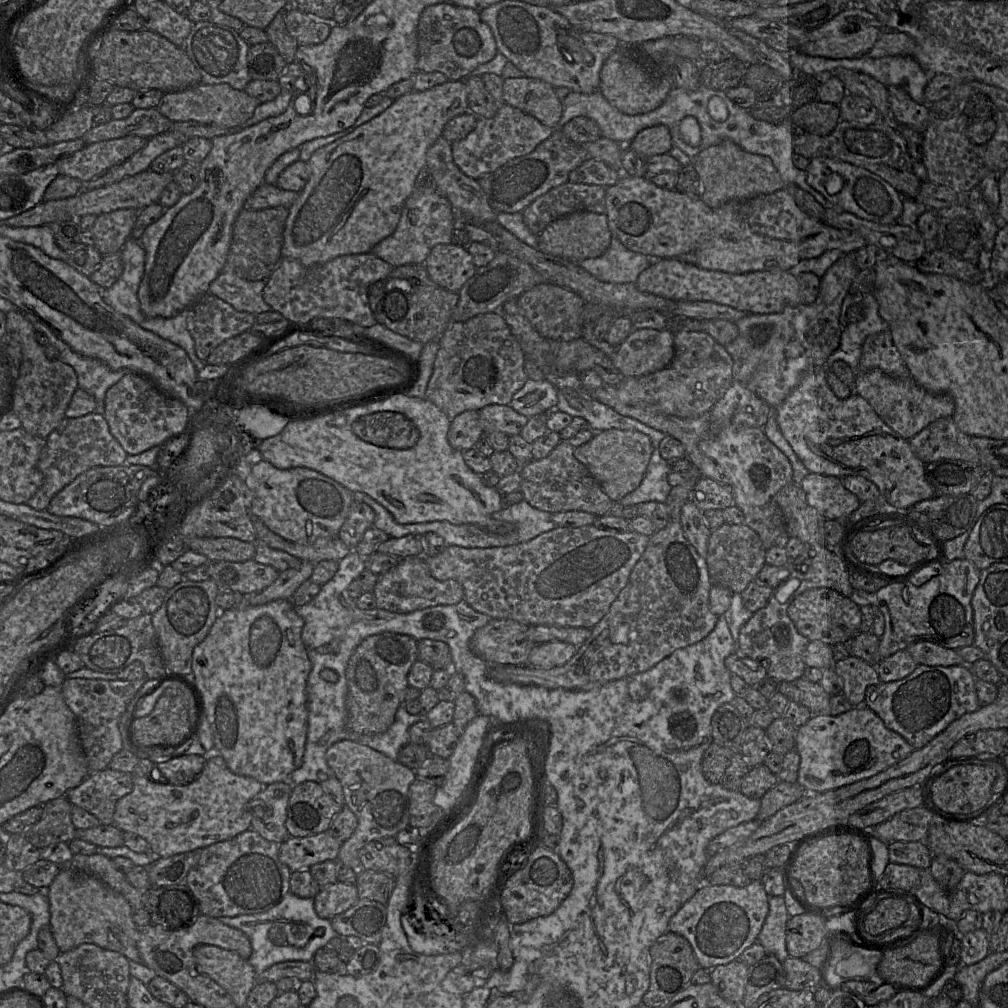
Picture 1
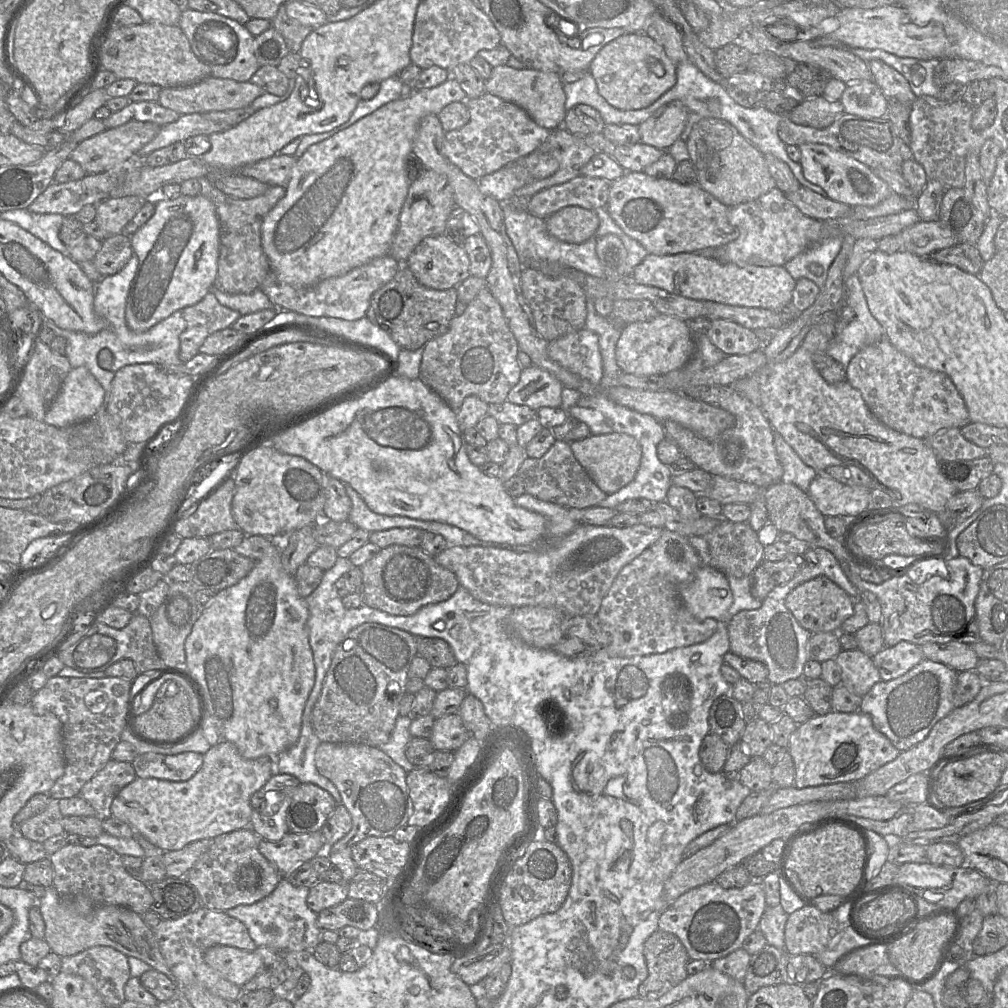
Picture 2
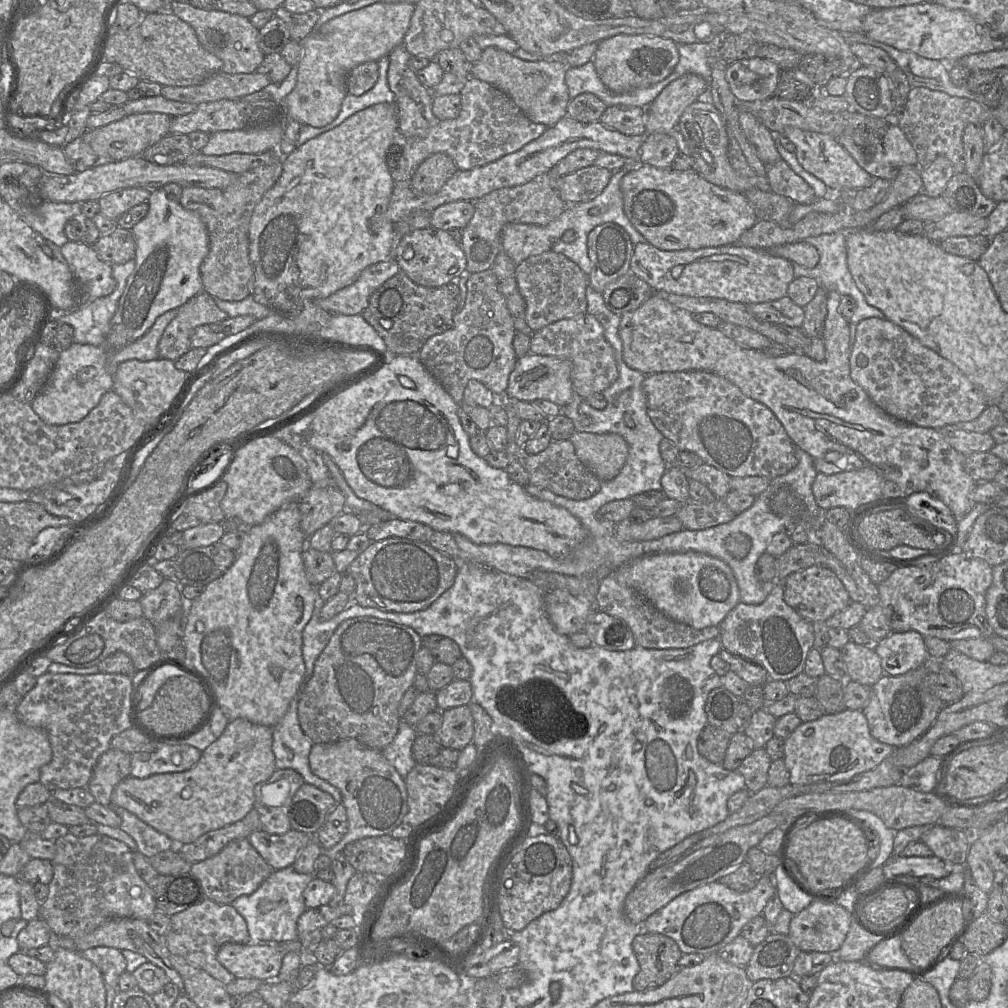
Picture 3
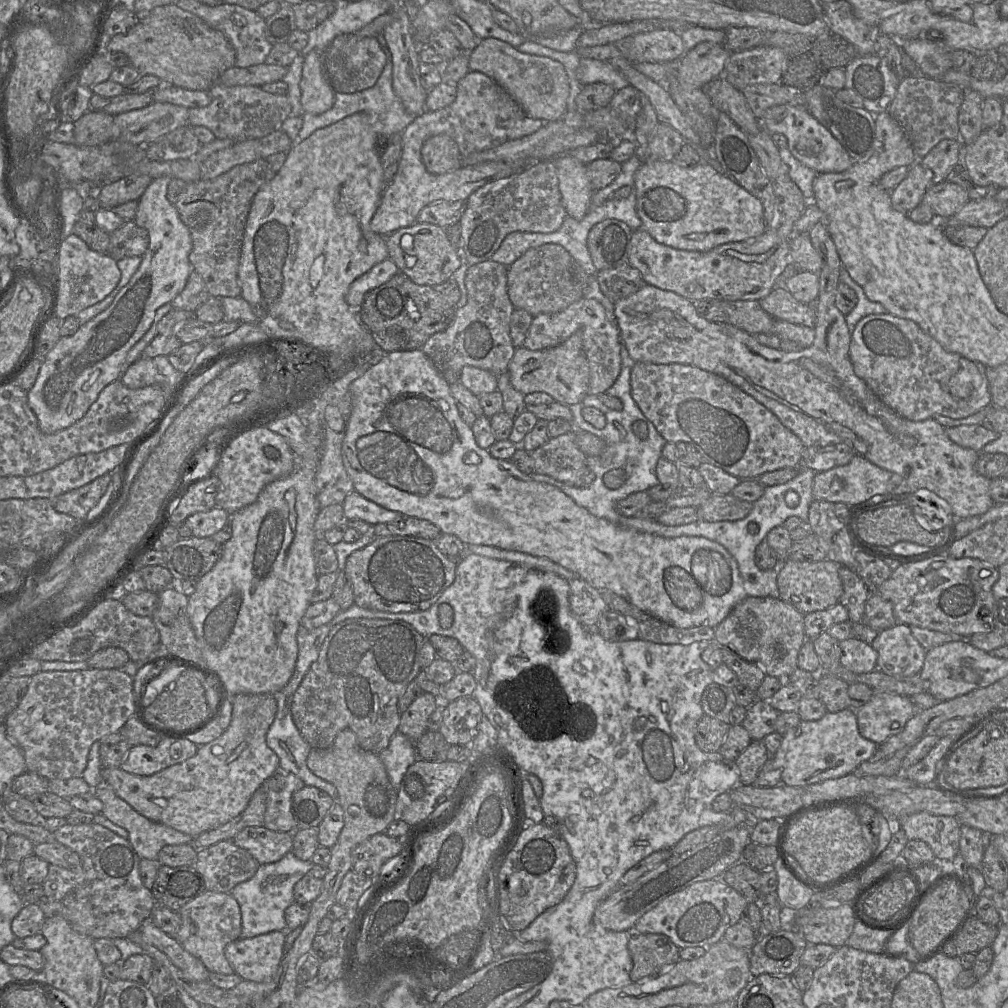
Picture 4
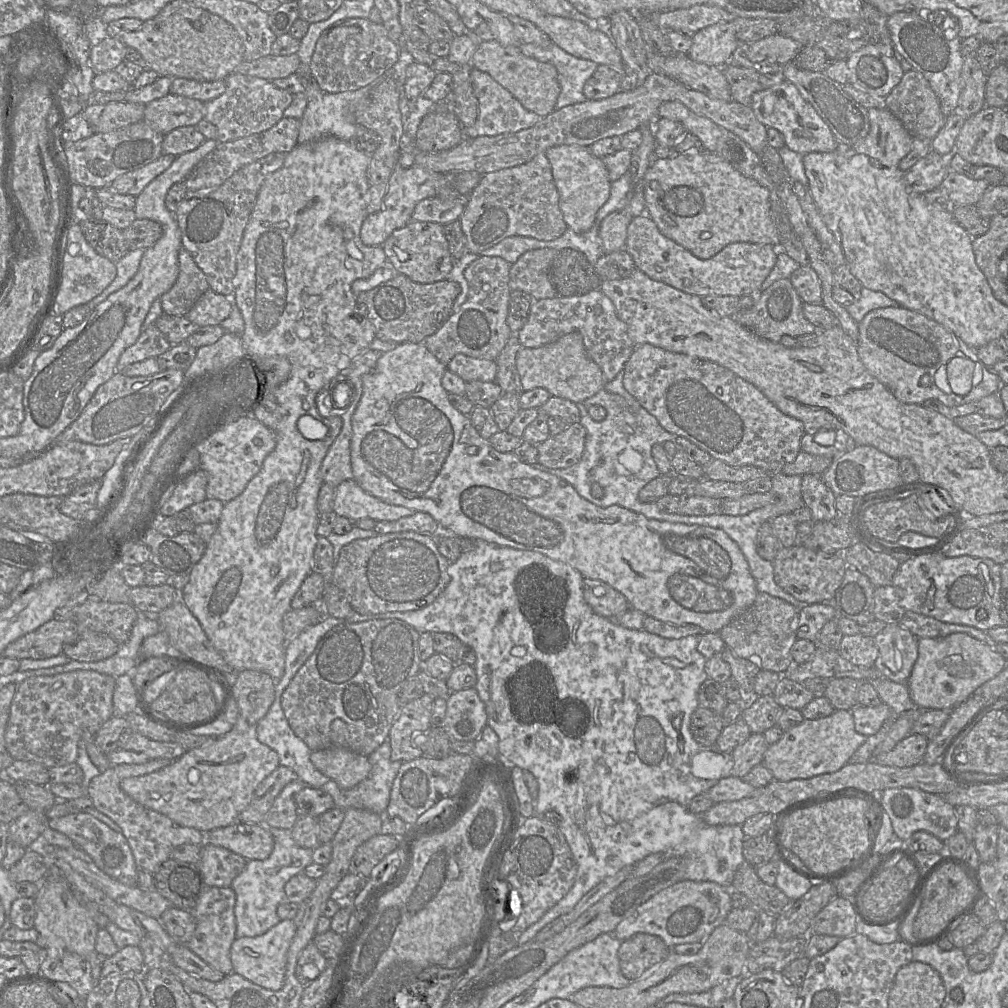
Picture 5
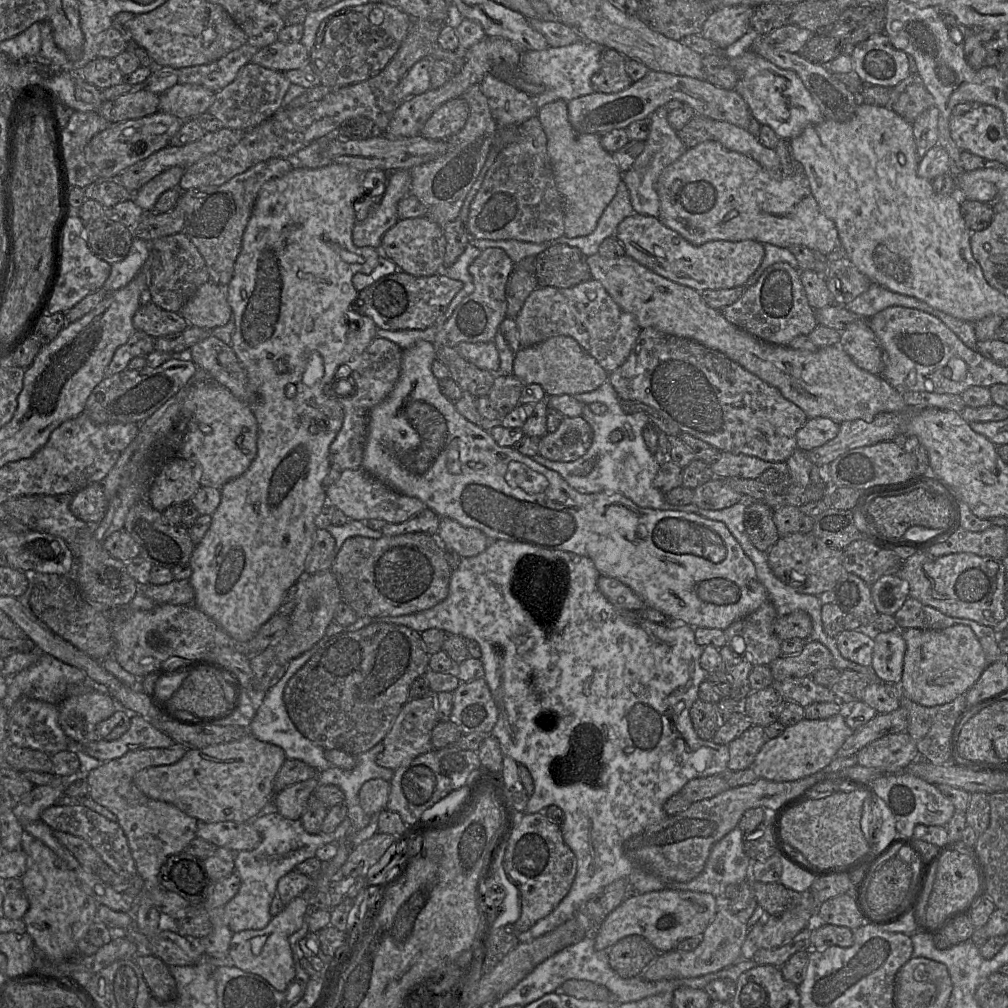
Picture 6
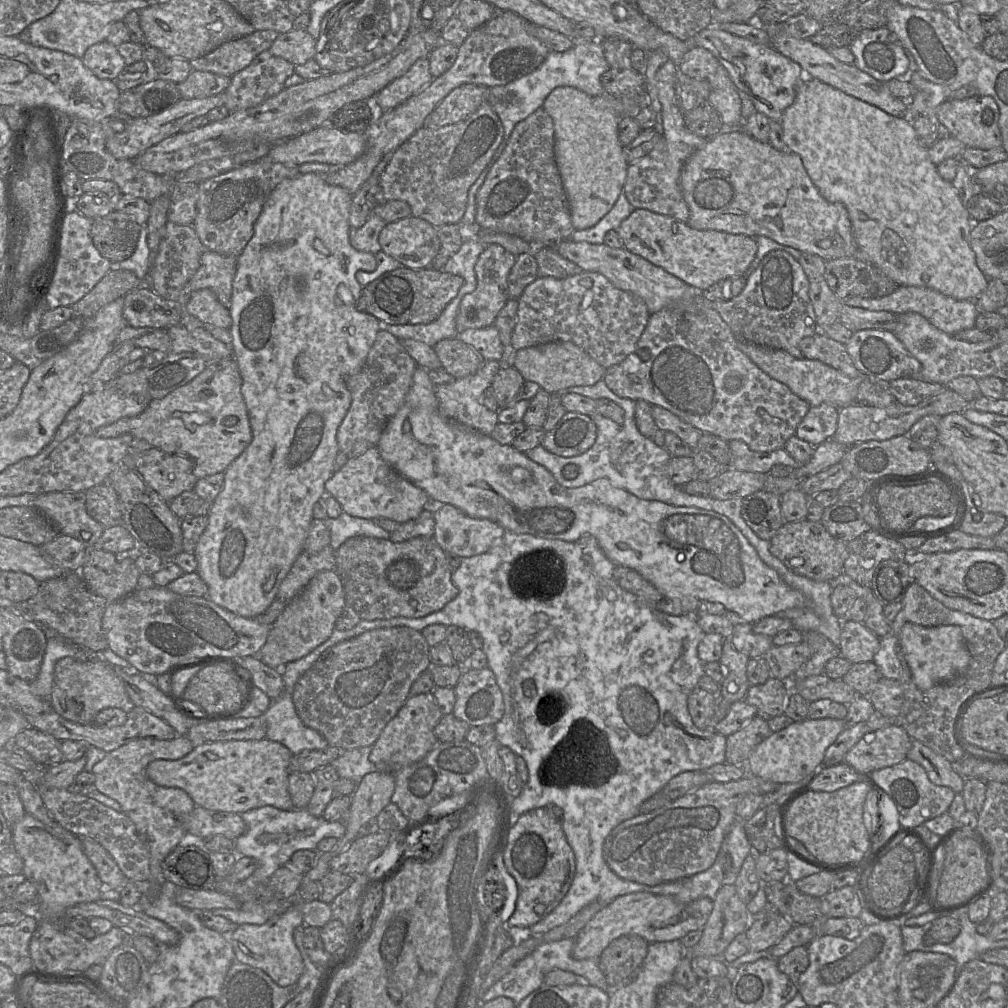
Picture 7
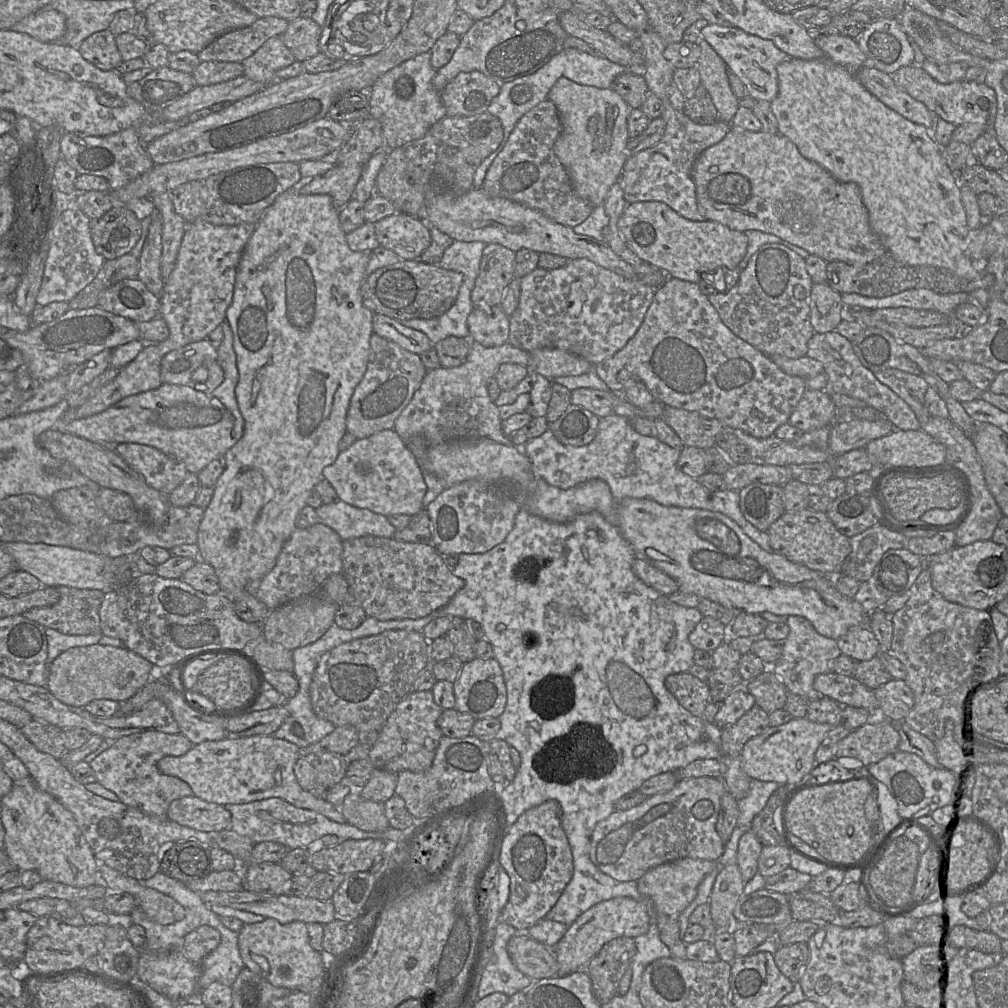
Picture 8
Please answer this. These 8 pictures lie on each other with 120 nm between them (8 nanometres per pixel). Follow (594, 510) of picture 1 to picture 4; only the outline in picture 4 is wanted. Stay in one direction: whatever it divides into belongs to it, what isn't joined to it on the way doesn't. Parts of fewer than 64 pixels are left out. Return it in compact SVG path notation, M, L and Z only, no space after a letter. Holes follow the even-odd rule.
M572 431L560 435L549 440L530 452L534 461L534 471L544 474L573 487L587 487L593 483L595 479L594 472L586 463L586 455L580 450L576 443L576 431Z

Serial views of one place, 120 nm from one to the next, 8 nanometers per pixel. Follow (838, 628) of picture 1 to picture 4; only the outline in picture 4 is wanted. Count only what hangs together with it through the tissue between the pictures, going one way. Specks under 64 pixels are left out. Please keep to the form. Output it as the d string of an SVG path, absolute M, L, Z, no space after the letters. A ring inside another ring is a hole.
M784 559L778 568L777 577L780 599L802 614L826 610L836 605L843 593L839 568L840 565L830 559L820 562Z

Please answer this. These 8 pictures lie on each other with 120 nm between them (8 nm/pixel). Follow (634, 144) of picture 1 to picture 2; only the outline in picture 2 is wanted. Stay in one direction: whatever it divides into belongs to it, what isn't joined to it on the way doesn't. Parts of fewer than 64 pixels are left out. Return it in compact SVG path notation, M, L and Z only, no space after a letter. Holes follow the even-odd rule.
M673 101L661 107L639 125L642 143L667 151L685 128L688 111L681 101Z

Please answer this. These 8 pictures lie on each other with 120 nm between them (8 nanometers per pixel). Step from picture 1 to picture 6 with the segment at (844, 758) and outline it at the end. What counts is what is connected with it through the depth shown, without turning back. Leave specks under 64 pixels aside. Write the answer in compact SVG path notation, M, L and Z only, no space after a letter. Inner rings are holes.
M845 712L827 719L804 718L786 727L781 735L768 739L756 755L751 768L758 778L776 782L789 782L808 777L828 766L853 732L846 724Z

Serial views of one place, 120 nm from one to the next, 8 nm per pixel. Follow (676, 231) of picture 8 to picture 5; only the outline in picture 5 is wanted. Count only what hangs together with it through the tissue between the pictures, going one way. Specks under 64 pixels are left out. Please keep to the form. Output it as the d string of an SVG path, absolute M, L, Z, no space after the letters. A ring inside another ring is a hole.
M647 214L631 219L627 226L624 249L632 257L635 268L652 280L700 297L757 295L764 280L775 266L778 255L777 247L771 244L735 242L726 245L711 258L700 259L664 236Z

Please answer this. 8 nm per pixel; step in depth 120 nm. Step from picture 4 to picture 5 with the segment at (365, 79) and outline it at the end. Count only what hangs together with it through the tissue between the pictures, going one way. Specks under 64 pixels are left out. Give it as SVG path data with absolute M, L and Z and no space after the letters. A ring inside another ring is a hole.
M350 18L338 21L322 32L306 73L323 92L357 90L391 70L401 54L402 48L389 38L382 23L373 23L368 18Z

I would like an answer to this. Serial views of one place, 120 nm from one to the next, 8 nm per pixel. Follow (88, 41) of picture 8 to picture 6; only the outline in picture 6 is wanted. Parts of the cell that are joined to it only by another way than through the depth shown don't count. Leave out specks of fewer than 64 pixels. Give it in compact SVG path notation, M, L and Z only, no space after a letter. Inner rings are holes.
M96 57L79 70L89 84L103 90L123 82L124 74L112 59Z

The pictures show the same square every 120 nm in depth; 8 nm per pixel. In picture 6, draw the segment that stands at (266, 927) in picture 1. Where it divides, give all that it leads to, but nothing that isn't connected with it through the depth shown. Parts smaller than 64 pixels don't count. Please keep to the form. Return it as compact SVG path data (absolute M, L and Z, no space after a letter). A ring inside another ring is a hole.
M268 809L251 821L252 826L260 833L261 842L253 850L235 853L235 870L241 885L235 896L225 905L226 923L230 930L260 930L270 922L270 904L277 895L277 883L281 877L295 870L297 864L315 857L316 850L335 841L334 832L310 834L305 831L301 820L284 818L275 809Z

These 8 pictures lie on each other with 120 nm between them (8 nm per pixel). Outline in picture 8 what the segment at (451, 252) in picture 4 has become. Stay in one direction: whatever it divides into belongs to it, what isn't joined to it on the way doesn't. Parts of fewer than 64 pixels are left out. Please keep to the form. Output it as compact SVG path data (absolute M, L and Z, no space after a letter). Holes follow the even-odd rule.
M397 212L374 223L379 245L393 251L400 260L419 259L431 243L430 226L421 219Z

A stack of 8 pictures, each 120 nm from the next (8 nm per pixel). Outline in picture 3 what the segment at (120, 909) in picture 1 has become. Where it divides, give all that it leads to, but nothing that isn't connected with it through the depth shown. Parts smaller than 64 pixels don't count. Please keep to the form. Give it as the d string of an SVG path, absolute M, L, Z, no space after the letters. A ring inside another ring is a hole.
M133 918L113 919L94 929L90 933L74 937L73 939L56 935L51 931L50 943L48 945L52 949L54 946L60 946L67 950L80 953L87 949L100 946L112 947L119 949L120 951L130 950L139 953L146 957L148 961L163 969L170 981L178 987L181 994L184 994L184 982L170 961L170 952L166 946L165 937L157 934L150 927L148 921Z

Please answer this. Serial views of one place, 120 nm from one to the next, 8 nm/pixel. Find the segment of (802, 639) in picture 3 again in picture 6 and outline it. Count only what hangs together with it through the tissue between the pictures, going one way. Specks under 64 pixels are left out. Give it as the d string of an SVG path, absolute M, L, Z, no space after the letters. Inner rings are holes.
M769 600L757 610L735 621L724 630L725 643L734 653L748 658L753 665L768 665L782 655L781 640L773 631L778 614Z

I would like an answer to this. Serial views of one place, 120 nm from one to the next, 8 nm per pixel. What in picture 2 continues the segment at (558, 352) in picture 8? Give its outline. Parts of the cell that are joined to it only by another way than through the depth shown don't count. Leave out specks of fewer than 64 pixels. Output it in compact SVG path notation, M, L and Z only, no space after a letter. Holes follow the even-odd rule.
M535 365L522 369L519 382L509 391L507 399L538 411L542 407L562 405L563 385L552 374Z

